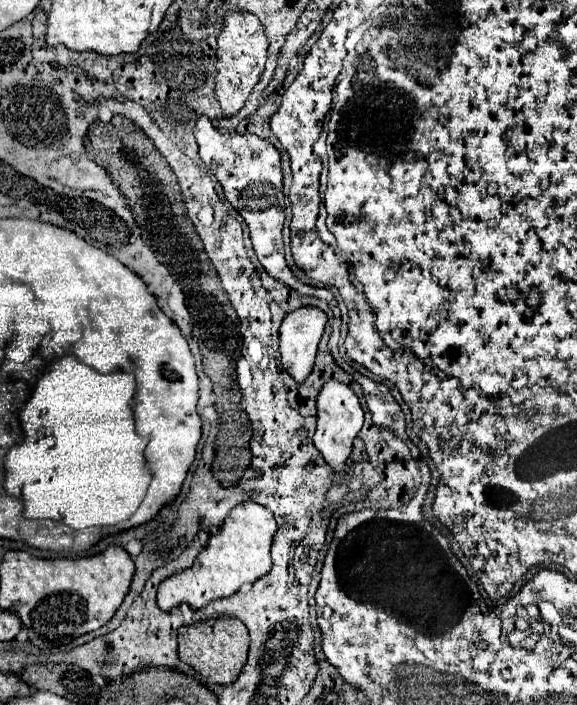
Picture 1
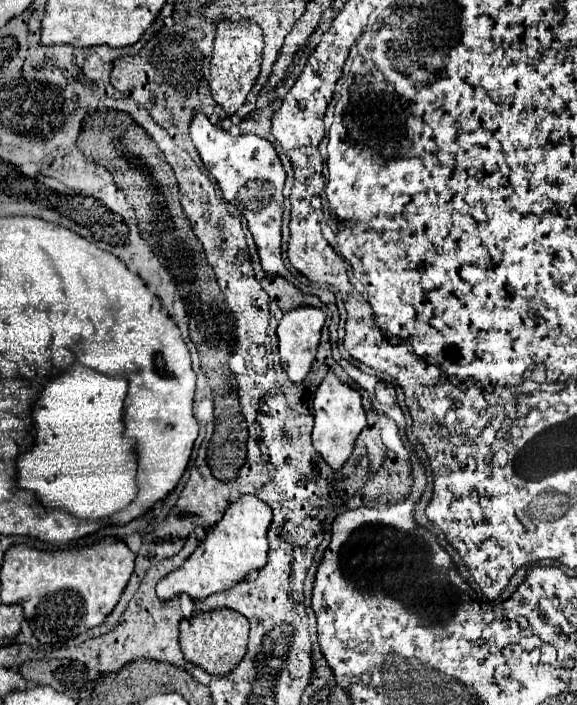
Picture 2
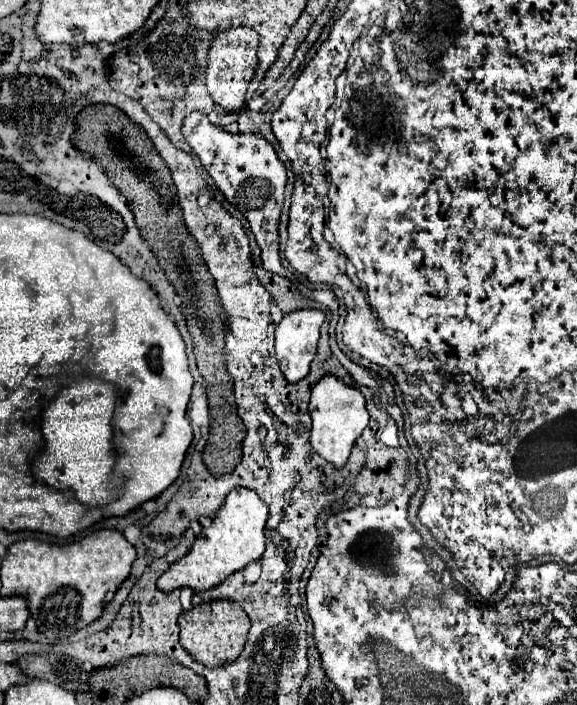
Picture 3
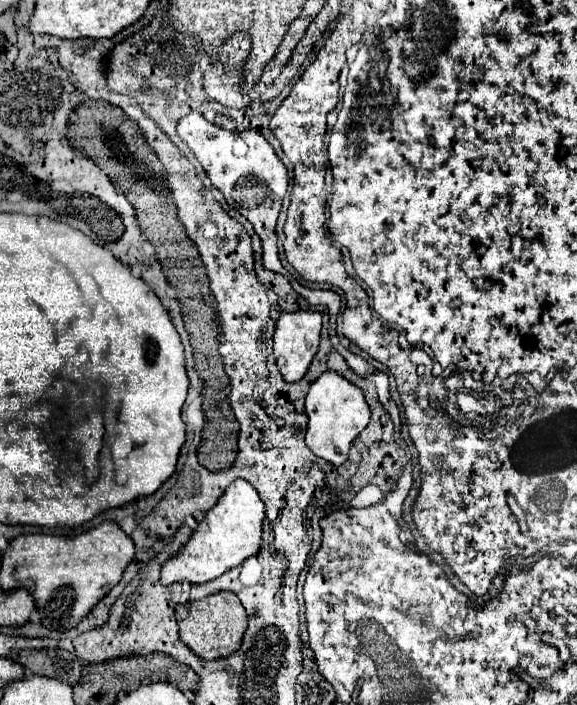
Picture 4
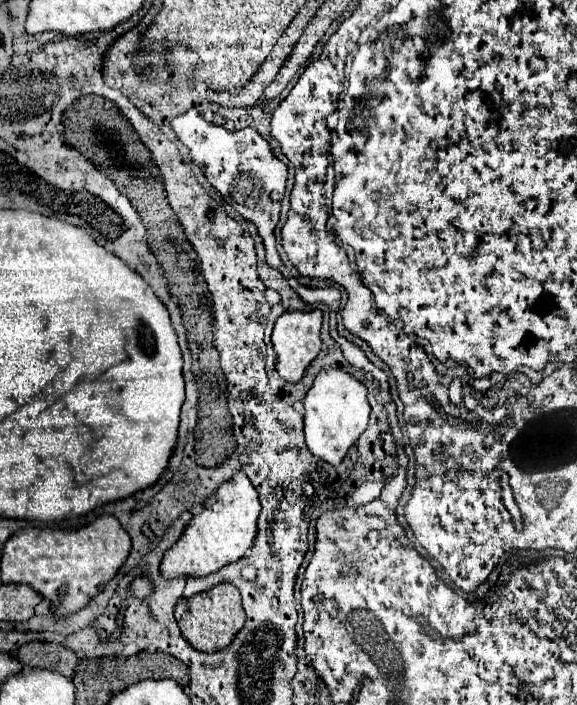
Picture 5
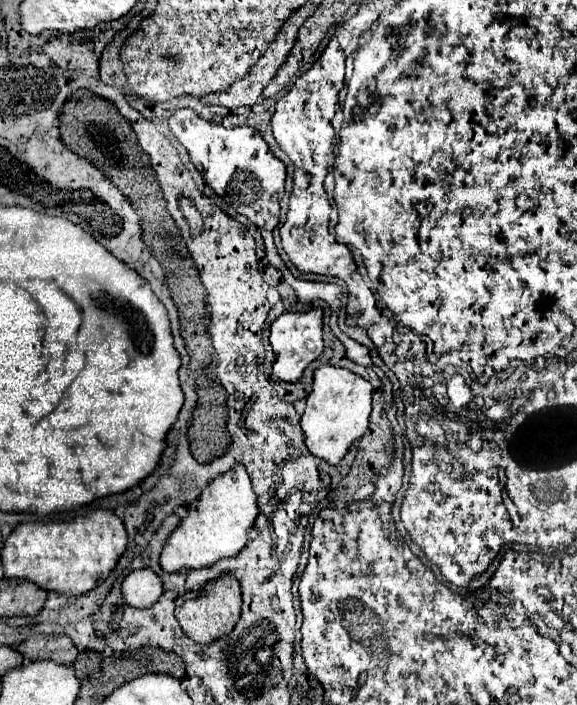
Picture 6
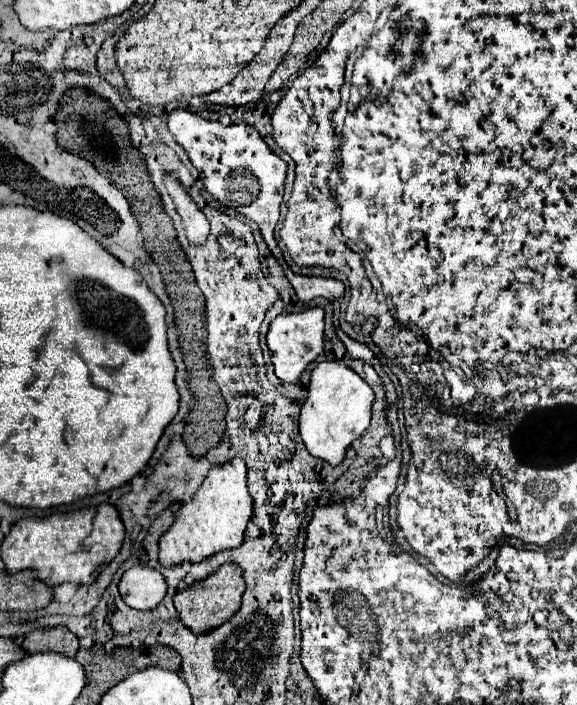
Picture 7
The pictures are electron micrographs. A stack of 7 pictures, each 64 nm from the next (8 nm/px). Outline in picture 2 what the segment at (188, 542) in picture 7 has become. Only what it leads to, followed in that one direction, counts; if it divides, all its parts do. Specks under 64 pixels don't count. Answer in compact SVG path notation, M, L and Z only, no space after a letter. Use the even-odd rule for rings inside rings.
M238 496L232 500L222 516L222 520L212 526L212 530L206 530L204 540L196 546L196 550L184 560L184 564L166 574L158 586L156 594L162 600L168 600L178 594L190 594L192 598L204 598L214 592L226 590L238 580L246 578L248 572L260 570L266 564L266 552L268 552L268 540L266 532L272 522L272 510L260 502L256 496Z

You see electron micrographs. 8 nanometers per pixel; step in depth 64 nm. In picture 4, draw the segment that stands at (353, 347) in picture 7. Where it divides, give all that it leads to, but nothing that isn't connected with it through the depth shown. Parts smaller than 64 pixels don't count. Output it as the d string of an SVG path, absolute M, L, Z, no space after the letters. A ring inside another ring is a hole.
M332 340L332 344L334 344L334 348L344 356L344 360L348 362L348 366L350 366L358 376L370 376L370 374L374 372L374 368L372 368L362 356L350 352L346 346L342 346L340 340Z

